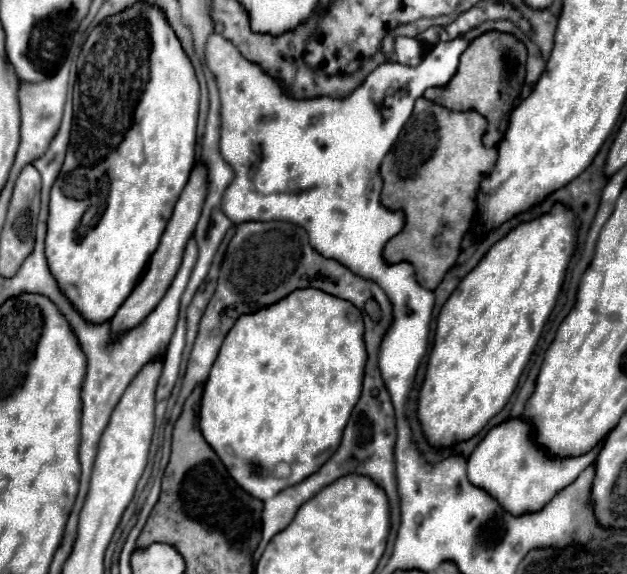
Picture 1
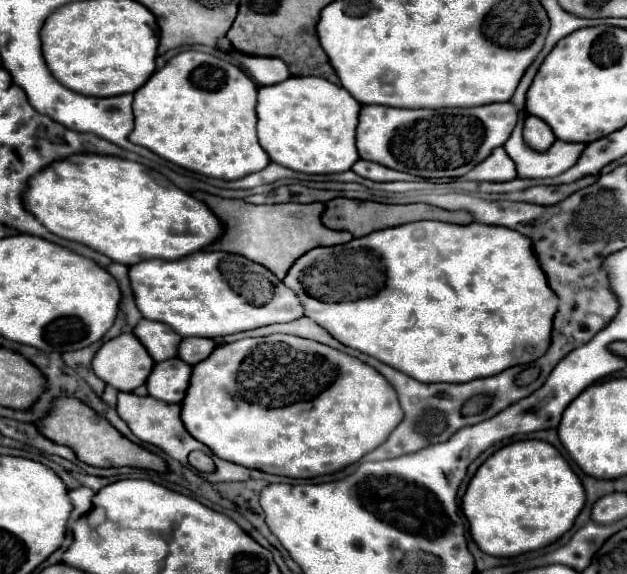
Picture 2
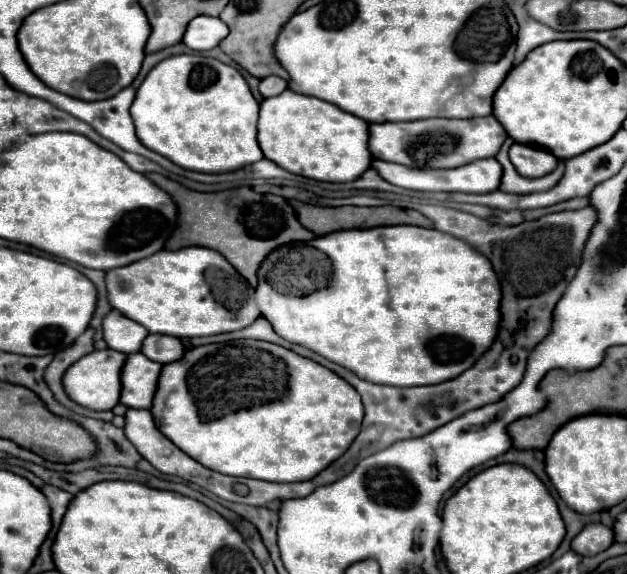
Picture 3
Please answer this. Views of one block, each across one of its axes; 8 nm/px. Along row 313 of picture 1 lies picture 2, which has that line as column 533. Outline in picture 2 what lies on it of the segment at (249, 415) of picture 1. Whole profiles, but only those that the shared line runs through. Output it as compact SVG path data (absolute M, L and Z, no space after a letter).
M410 222L402 224L396 228L384 228L376 230L372 234L366 234L364 238L354 238L346 246L330 246L330 248L314 248L300 256L292 268L288 270L288 276L284 278L284 284L292 288L302 306L304 306L304 316L328 330L338 342L342 342L348 348L354 348L358 352L364 352L404 374L410 378L416 378L420 382L470 382L482 376L494 376L500 374L502 370L516 366L516 364L528 364L540 358L548 344L550 344L550 332L552 332L552 318L558 308L558 298L556 294L548 288L546 276L540 270L540 264L536 256L532 254L532 244L528 238L518 234L516 230L502 228L502 226L484 226L484 224L446 224L446 222Z

